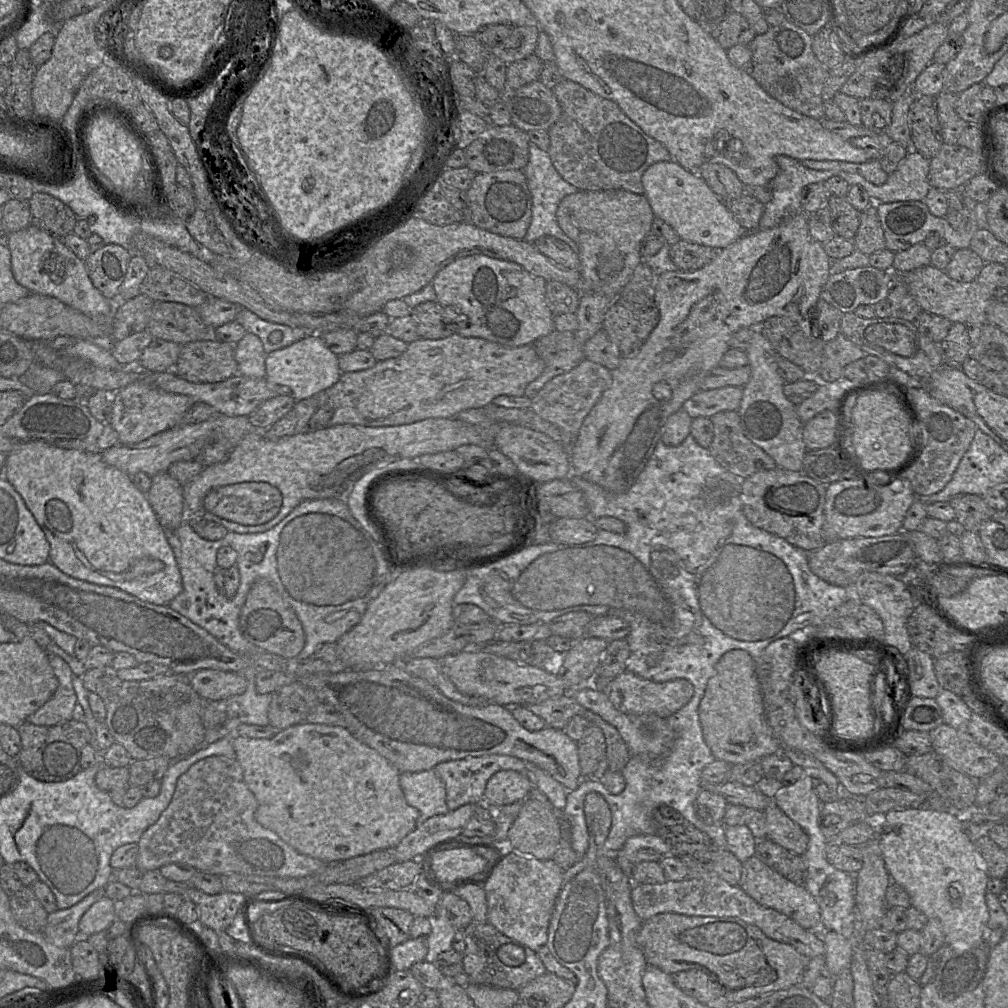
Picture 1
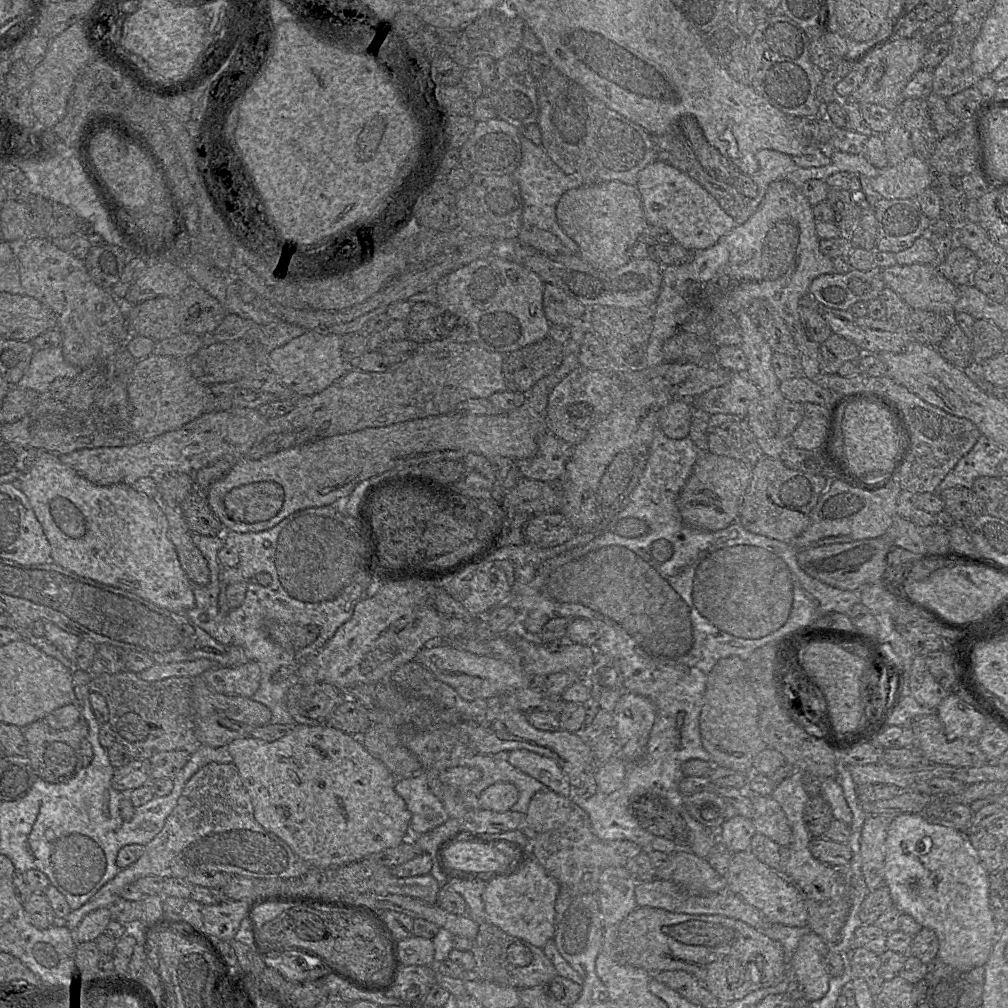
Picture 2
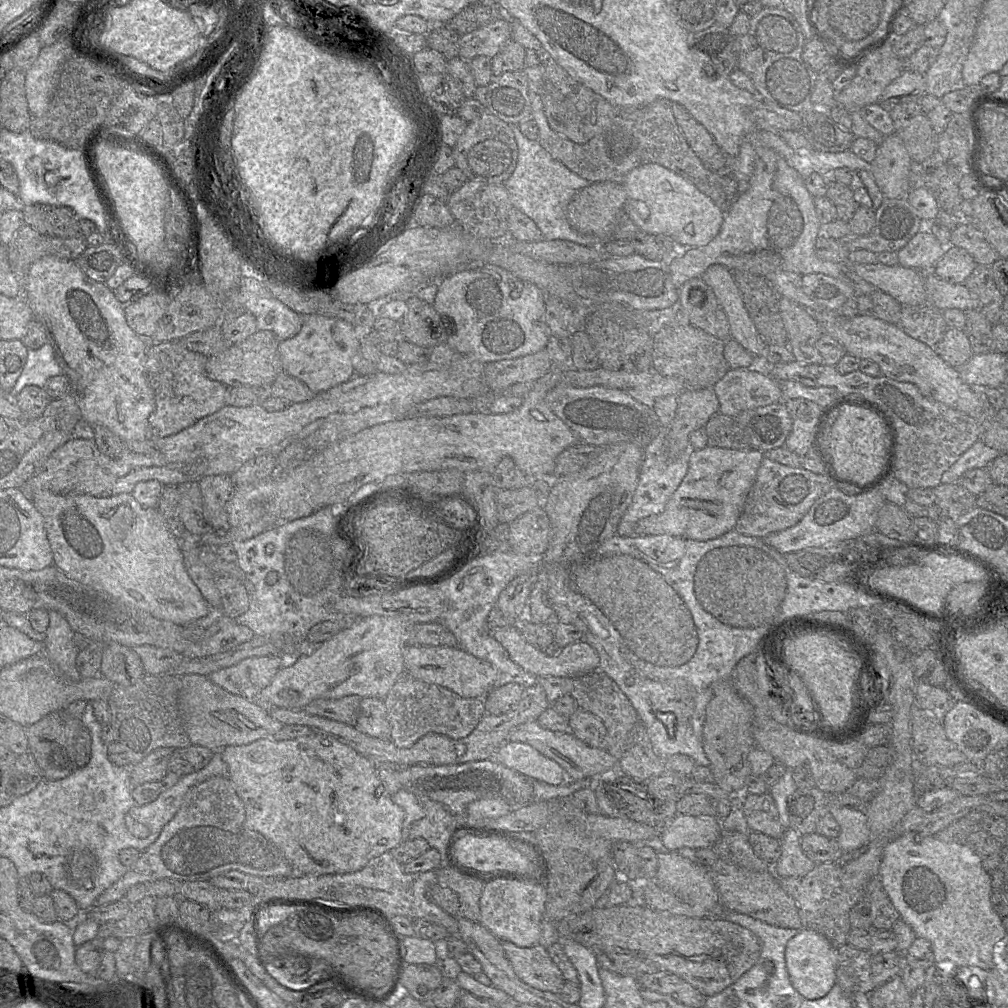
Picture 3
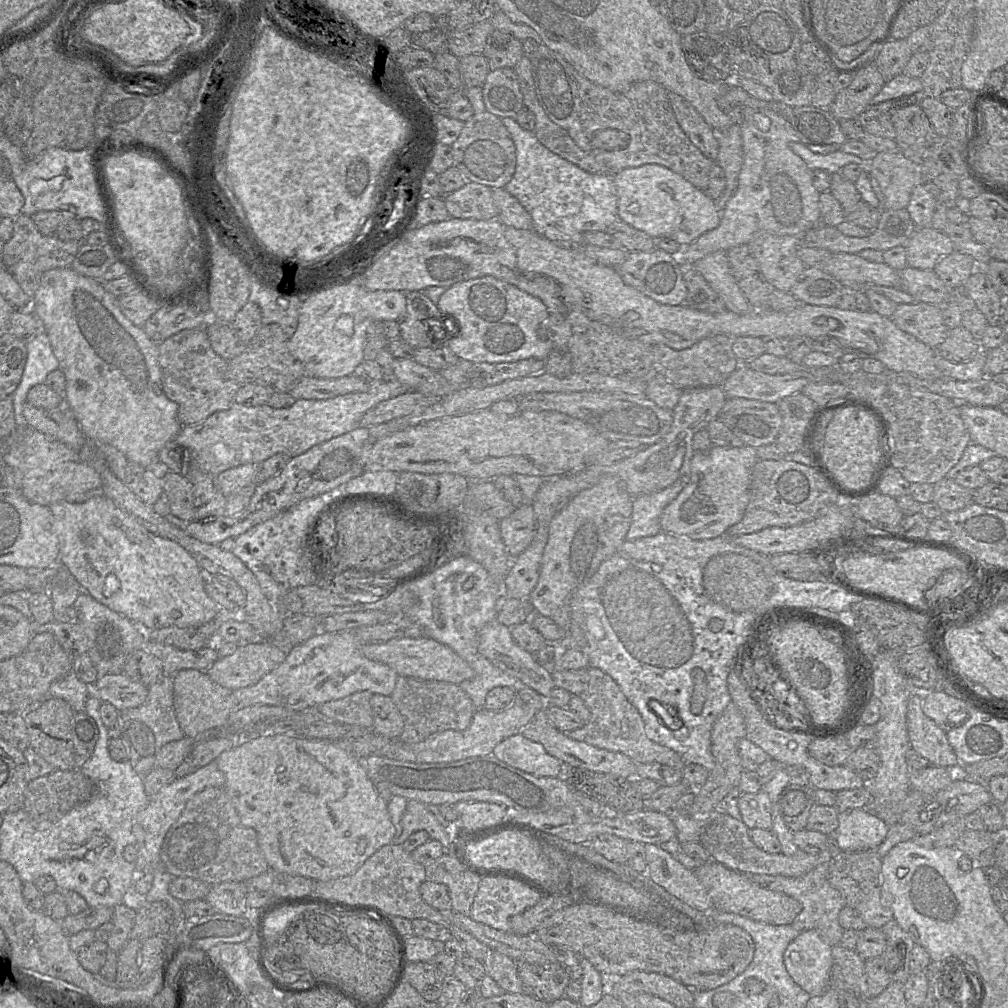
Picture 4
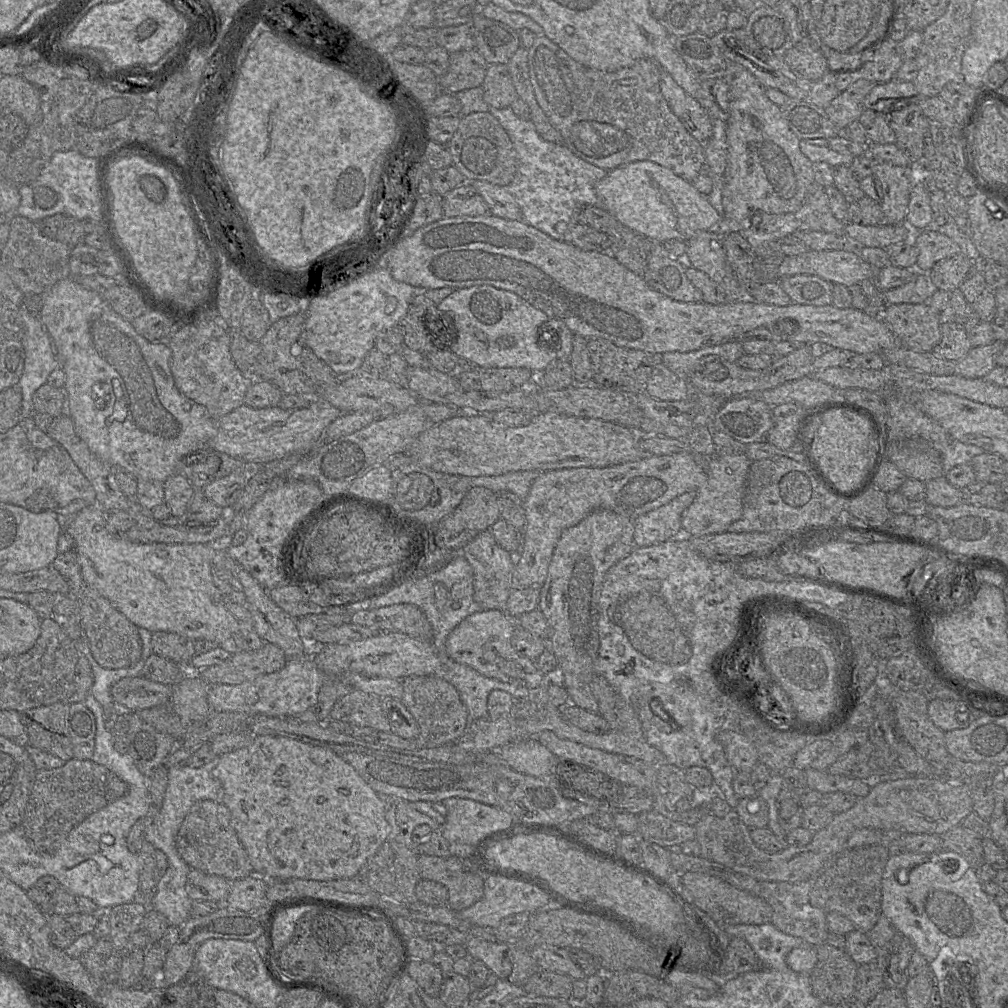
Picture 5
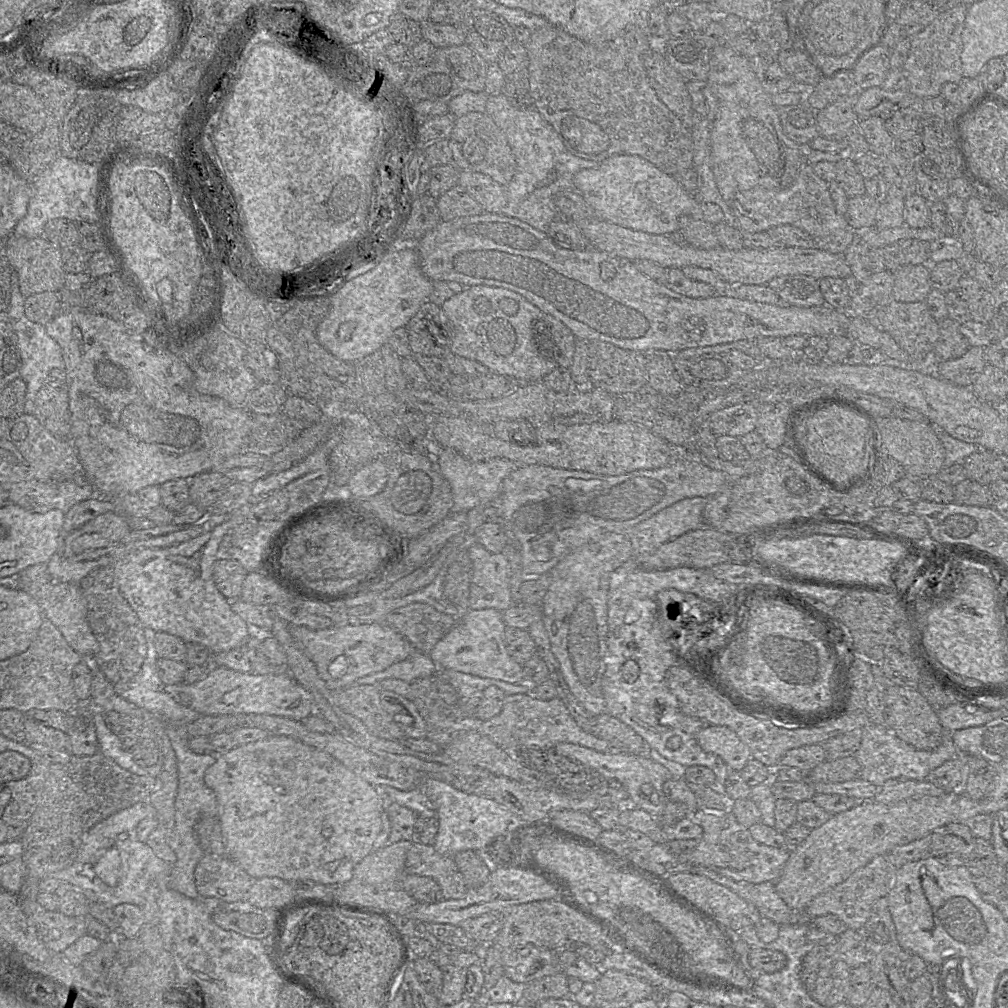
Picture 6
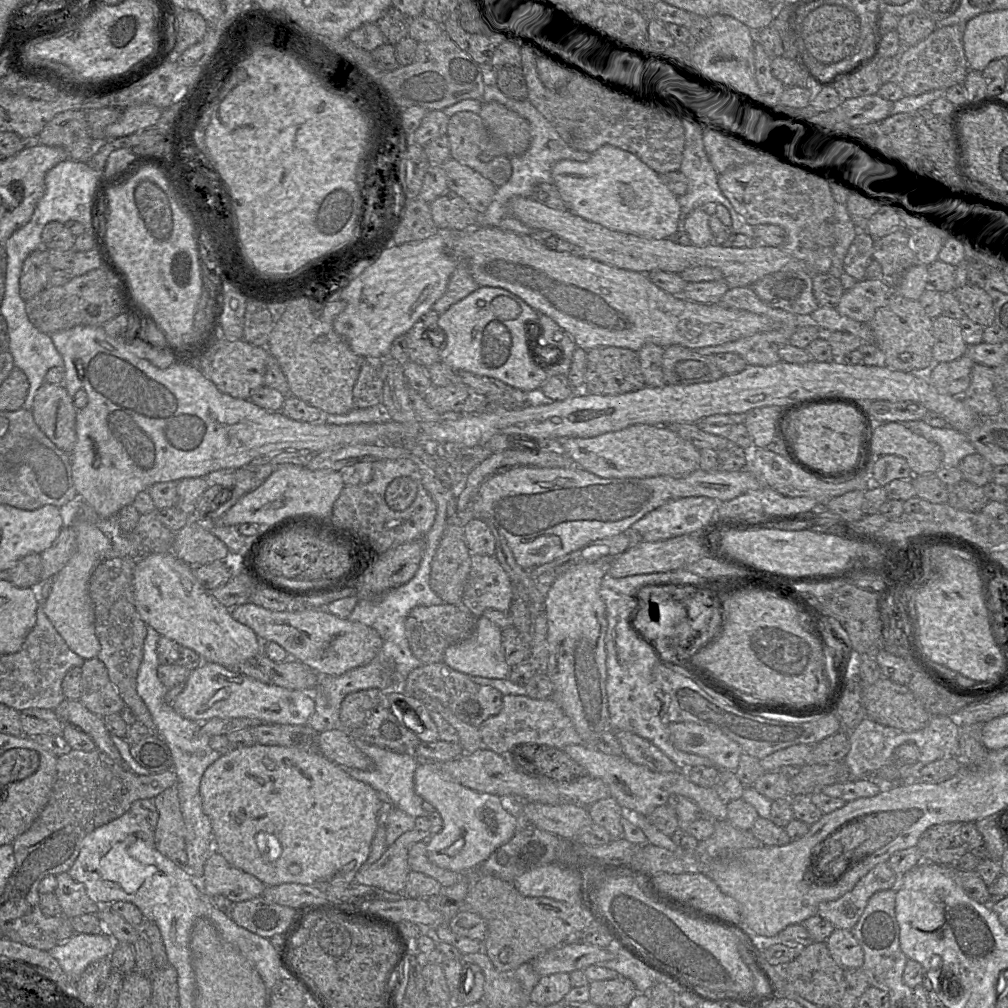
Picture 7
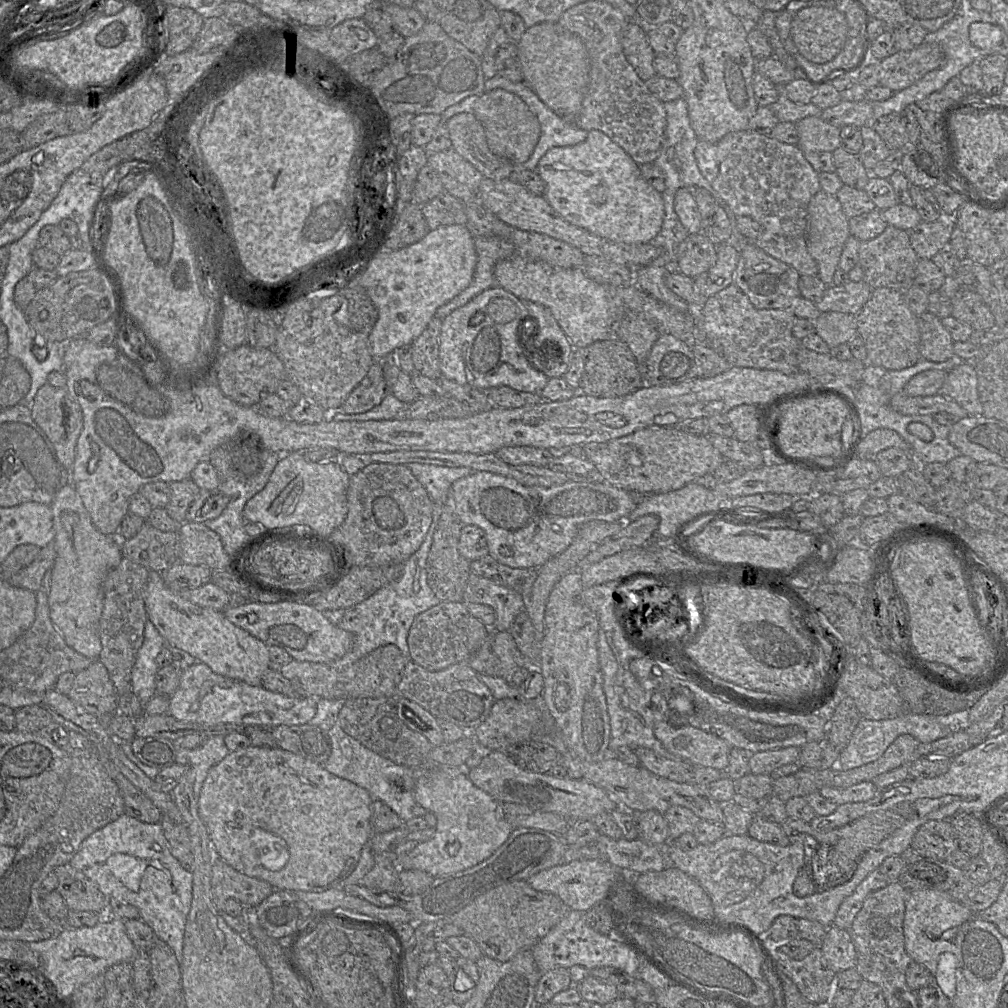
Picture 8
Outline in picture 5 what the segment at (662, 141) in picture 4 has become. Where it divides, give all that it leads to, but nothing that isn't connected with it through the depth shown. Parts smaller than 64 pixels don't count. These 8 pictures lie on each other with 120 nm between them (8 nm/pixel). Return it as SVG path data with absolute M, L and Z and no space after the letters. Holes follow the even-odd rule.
M543 34L541 36L536 36L532 46L528 49L528 65L530 82L532 84L538 105L549 118L552 125L561 133L564 139L564 145L566 145L576 156L598 168L605 169L608 172L631 162L647 160L670 169L673 173L680 176L687 182L692 182L698 175L702 165L705 163L704 144L697 141L687 131L678 117L671 111L660 90L660 77L662 69L654 60L642 58L631 66L624 67L614 72L603 72L585 67L578 63L557 44L546 37L545 34Z

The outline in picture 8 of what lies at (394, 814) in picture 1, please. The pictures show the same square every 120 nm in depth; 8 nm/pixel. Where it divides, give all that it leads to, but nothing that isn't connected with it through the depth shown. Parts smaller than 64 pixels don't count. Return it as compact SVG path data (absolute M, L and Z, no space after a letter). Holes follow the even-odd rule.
M250 746L230 752L221 762L209 769L198 799L198 812L208 829L215 857L222 859L236 871L265 881L274 890L323 892L329 889L342 889L343 881L355 869L364 845L368 843L373 834L371 816L374 800L366 789L335 776L328 772L323 765L278 747L269 749Z

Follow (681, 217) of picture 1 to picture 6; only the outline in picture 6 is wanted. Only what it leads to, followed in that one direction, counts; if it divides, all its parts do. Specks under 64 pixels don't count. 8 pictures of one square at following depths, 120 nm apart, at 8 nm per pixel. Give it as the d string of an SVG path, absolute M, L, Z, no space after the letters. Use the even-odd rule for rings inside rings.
M613 155L597 168L583 169L574 176L574 187L594 209L597 219L654 235L680 230L680 218L699 218L712 225L724 222L720 207L700 203L673 177L638 155Z

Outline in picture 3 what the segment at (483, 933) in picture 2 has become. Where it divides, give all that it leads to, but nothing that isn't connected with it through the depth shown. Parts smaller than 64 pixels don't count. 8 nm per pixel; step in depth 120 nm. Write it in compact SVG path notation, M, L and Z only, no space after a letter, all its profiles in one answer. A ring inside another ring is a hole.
M501 941L506 958L515 974L533 988L559 994L565 979L558 966L547 952L547 948L537 944L519 947L509 941Z

